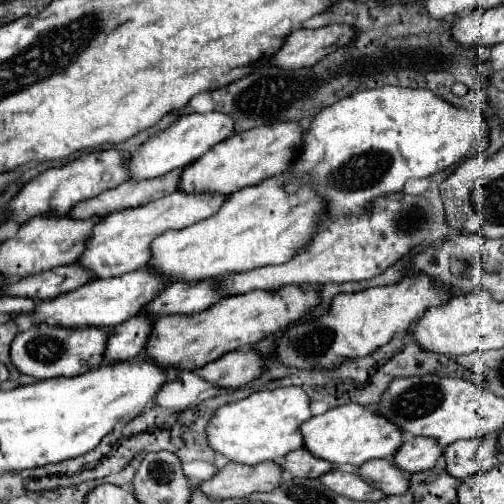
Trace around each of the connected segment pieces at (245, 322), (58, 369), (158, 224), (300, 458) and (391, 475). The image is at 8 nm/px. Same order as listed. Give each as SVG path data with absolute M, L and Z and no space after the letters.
M305 286L305 288L281 288L281 292L247 292L245 296L231 296L227 300L221 300L219 304L213 304L205 312L199 312L197 316L159 316L153 322L153 330L149 334L149 340L145 344L145 360L153 360L155 366L163 370L173 372L193 372L217 358L221 358L227 352L233 352L239 346L251 346L259 342L263 336L269 336L287 324L299 320L305 312L309 312L319 302L317 286Z
M29 328L25 332L19 332L13 338L11 344L11 364L21 374L33 376L35 380L47 380L47 378L59 378L59 376L81 376L89 372L89 368L97 368L103 360L103 348L105 348L107 334L99 328Z
M173 192L153 204L145 204L145 208L133 208L133 212L113 212L113 216L103 218L91 230L89 240L85 242L83 254L77 258L77 266L85 268L93 274L93 278L115 278L125 272L133 272L145 266L149 260L149 244L153 238L165 234L167 230L183 230L195 222L209 218L223 204L223 196L189 196L181 192Z
M299 448L295 452L289 452L289 456L285 456L281 466L299 478L319 478L321 474L327 474L329 470L335 468L327 460L309 454L307 448Z
M391 458L369 460L359 468L363 480L369 480L375 488L381 488L385 494L405 494L411 486L409 474L401 472L399 466L393 464Z

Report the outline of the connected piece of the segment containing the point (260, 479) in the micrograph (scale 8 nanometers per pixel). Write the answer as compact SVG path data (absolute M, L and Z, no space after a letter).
M229 462L211 480L201 484L201 490L219 498L245 498L253 492L271 492L281 486L283 468L277 462L247 466Z

